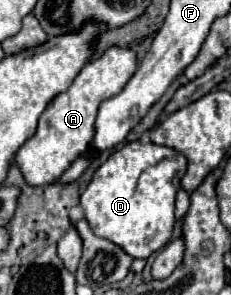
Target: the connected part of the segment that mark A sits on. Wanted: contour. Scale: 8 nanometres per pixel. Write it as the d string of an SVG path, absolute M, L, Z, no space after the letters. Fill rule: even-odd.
M108 48L102 56L90 60L74 78L72 86L58 94L42 112L36 134L16 152L16 164L28 186L46 186L64 174L64 170L90 146L96 134L96 114L104 100L122 92L136 70L136 54L128 48Z

